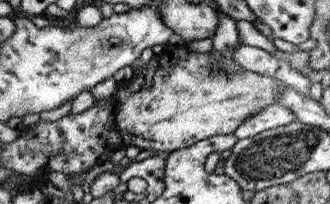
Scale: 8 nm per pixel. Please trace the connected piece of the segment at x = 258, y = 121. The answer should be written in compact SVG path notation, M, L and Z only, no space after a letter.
M279 103L268 105L260 109L257 113L252 113L239 127L233 135L238 140L254 137L268 129L275 129L281 125L289 125L296 121L296 115Z

